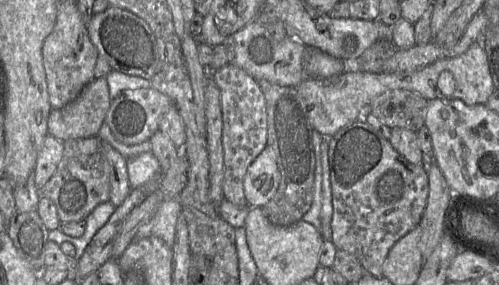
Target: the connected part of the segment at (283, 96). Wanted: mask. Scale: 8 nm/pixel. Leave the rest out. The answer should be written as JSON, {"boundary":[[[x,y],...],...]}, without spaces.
{"boundary":[[[256,80],[265,96],[267,110],[267,145],[275,154],[280,184],[274,197],[261,209],[270,223],[288,226],[308,212],[313,200],[315,154],[312,144],[313,127],[296,98],[294,87],[279,86]]]}

